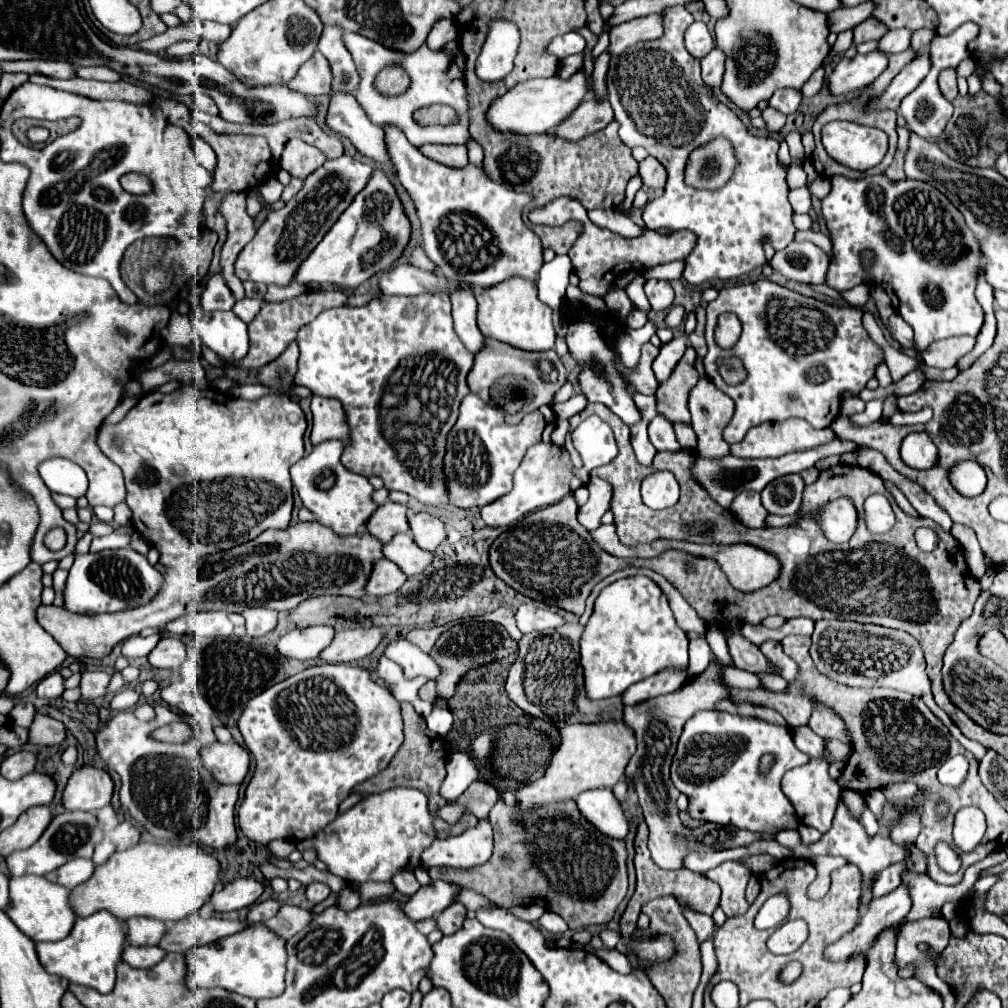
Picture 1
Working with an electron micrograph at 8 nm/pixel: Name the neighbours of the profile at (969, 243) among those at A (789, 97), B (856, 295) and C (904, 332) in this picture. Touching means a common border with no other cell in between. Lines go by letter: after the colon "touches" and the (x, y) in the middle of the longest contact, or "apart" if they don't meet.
A: apart
B: touches (855, 286)
C: touches (904, 319)

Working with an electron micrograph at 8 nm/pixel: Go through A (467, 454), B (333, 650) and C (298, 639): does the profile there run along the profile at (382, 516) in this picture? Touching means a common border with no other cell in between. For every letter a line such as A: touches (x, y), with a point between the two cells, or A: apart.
A: apart
B: apart
C: apart

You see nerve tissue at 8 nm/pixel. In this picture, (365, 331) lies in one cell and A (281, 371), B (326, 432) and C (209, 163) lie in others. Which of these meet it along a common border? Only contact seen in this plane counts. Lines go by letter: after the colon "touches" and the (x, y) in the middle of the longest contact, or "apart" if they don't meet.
A: touches (297, 362)
B: touches (343, 411)
C: apart

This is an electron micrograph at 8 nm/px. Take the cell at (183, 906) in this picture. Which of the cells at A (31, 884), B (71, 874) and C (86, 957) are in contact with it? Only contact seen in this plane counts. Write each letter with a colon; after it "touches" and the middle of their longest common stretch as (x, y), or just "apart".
A: touches (71, 906)
B: touches (85, 880)
C: touches (107, 911)

